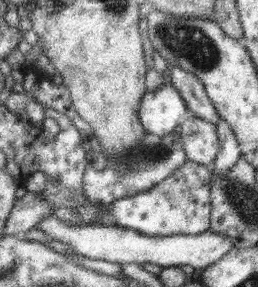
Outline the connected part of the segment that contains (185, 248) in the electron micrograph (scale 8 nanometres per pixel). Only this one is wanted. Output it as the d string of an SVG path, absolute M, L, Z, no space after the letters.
M48 214L43 220L37 221L34 227L47 235L47 239L54 239L60 243L66 243L77 255L88 259L99 259L112 263L154 263L163 268L187 268L199 269L214 263L220 259L233 245L229 239L221 233L209 229L196 235L171 235L171 236L147 236L131 229L112 225L82 225L71 226L56 218L54 214Z

